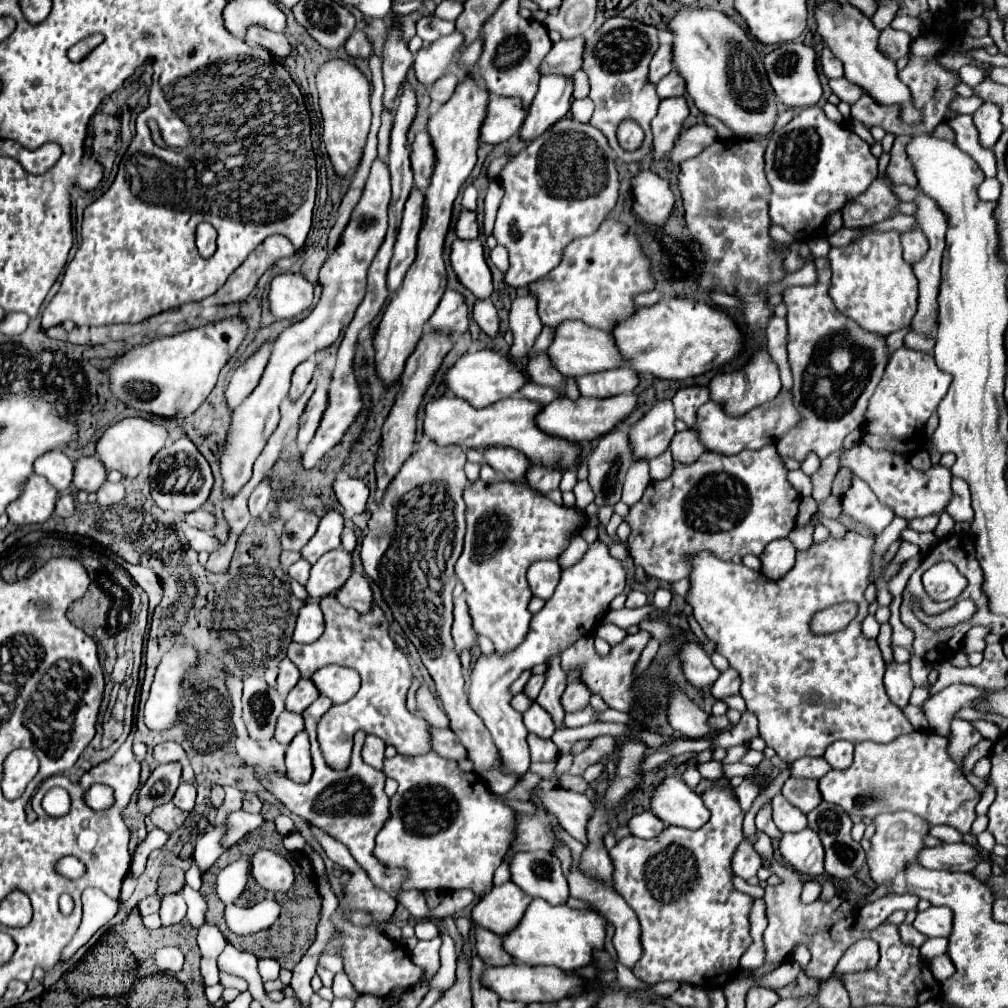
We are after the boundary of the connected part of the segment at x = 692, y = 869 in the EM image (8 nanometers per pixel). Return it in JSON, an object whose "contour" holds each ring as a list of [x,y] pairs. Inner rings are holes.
{"contour":[[[712,786],[700,796],[704,800],[704,806],[710,810],[710,820],[702,828],[688,830],[680,826],[666,826],[658,838],[644,840],[636,836],[626,836],[610,850],[616,868],[616,890],[636,912],[638,922],[642,926],[640,942],[644,948],[644,956],[636,964],[634,974],[646,984],[656,984],[660,980],[678,980],[700,986],[704,990],[722,988],[738,972],[738,960],[752,944],[748,932],[748,912],[752,898],[744,892],[738,892],[732,884],[732,856],[744,838],[744,814],[740,810],[732,786]]]}

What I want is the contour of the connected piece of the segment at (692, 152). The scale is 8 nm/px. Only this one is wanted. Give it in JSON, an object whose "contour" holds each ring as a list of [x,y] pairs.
{"contour":[[[696,124],[692,128],[686,128],[678,138],[676,144],[672,148],[672,152],[668,154],[668,162],[672,166],[678,166],[680,162],[700,154],[704,148],[708,148],[714,140],[718,140],[716,130],[706,126],[706,124]]]}

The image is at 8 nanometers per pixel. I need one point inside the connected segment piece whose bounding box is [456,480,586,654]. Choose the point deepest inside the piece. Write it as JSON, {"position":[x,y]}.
{"position":[509,527]}

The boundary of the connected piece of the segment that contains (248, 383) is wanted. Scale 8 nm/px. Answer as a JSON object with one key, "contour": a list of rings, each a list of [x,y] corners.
{"contour":[[[264,342],[234,374],[226,388],[226,400],[230,408],[236,408],[260,382],[260,376],[268,364],[270,342]]]}

